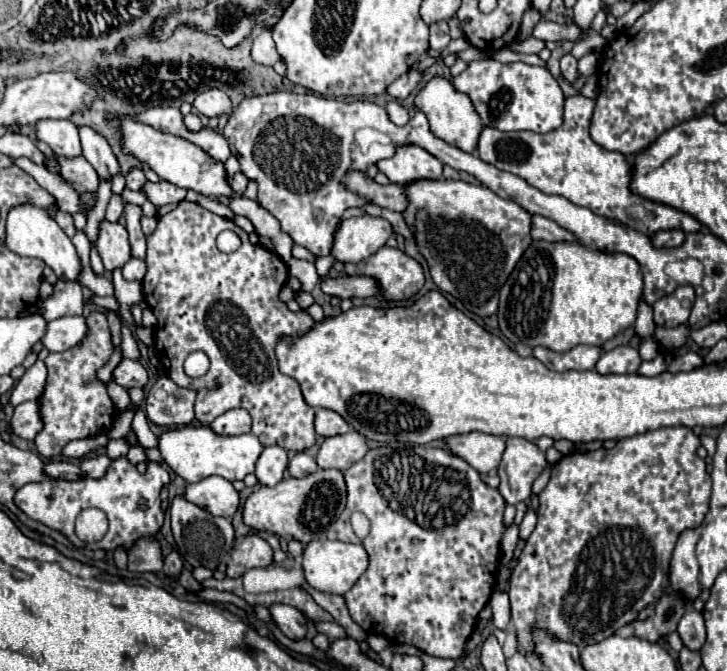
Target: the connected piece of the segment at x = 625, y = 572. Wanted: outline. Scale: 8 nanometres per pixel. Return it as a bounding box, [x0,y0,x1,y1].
[509,426,711,654]

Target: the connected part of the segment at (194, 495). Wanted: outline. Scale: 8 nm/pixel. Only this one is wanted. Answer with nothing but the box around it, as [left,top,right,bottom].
[185,476,239,516]

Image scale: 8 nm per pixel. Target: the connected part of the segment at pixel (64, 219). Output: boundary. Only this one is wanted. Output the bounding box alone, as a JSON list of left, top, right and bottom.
[55,210,75,238]

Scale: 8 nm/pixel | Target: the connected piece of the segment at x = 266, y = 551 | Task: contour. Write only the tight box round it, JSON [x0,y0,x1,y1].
[227,536,273,578]

